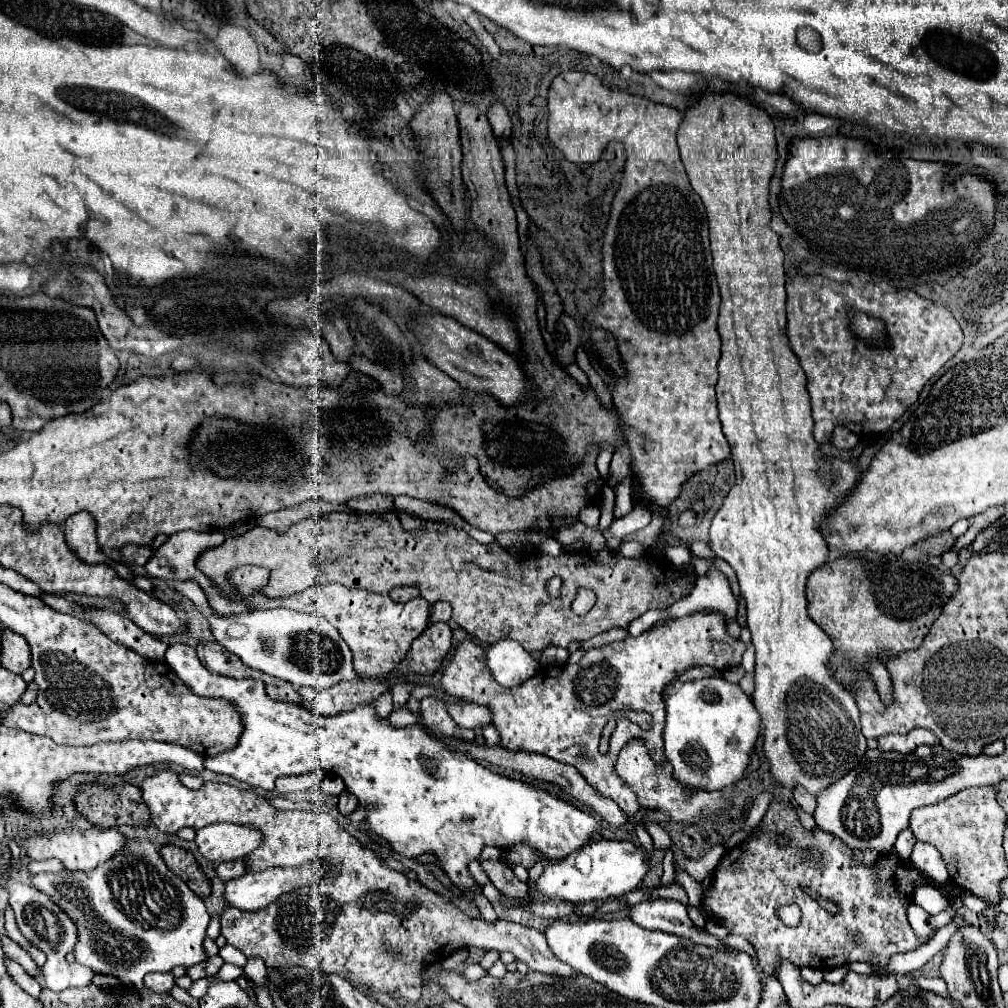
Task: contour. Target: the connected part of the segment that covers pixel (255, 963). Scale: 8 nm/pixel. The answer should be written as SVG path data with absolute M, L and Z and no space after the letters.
M249 959L247 965L243 967L243 973L247 975L247 979L251 979L257 987L267 985L267 967L263 963L263 959Z

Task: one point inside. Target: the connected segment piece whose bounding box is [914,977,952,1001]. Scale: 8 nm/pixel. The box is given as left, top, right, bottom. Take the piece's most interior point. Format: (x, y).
(937, 985)

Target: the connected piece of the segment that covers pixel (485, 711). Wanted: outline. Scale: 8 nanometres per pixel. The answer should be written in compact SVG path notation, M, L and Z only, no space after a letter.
M463 701L457 705L447 705L447 709L455 719L455 723L467 729L483 729L487 727L487 723L491 723L491 709L477 703Z

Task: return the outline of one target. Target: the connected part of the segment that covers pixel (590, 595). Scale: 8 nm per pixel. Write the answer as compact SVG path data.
M577 589L577 595L573 599L573 613L577 615L585 615L589 613L589 609L595 605L595 593L591 589Z

